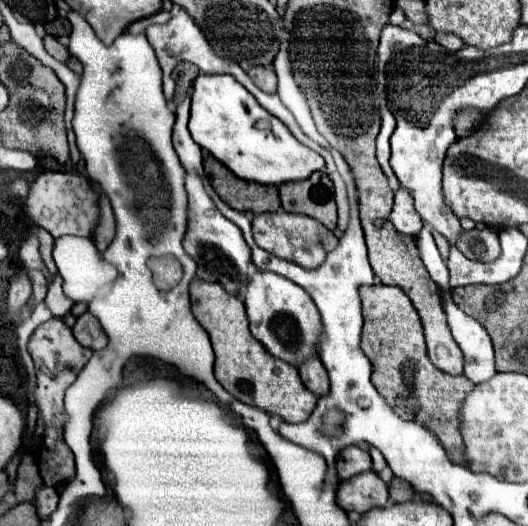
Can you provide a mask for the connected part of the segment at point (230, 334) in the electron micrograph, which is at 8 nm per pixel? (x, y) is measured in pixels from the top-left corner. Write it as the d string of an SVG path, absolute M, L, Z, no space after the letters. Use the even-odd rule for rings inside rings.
M202 279L192 281L190 297L192 313L208 331L212 349L216 353L214 373L218 383L246 405L256 405L270 415L282 417L282 421L300 423L308 419L308 415L316 407L318 397L310 389L306 389L296 367L270 355L264 345L252 337L242 301L236 295L226 293L218 283L206 283Z

